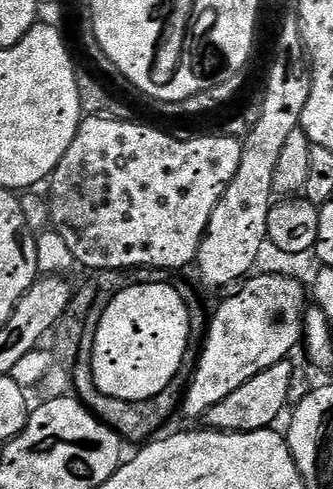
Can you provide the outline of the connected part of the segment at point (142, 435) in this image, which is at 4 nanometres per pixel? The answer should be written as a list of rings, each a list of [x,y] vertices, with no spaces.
[[[190,321],[191,335],[188,336],[186,354],[183,355],[182,367],[175,375],[170,384],[158,395],[148,401],[120,401],[112,397],[104,396],[97,389],[93,375],[93,351],[94,340],[98,333],[98,325],[92,325],[92,333],[88,333],[88,341],[82,341],[77,359],[71,368],[71,384],[75,396],[88,406],[88,409],[105,425],[119,433],[123,440],[134,442],[138,445],[151,440],[155,433],[172,415],[174,409],[179,408],[183,400],[184,390],[188,388],[192,376],[196,372],[196,365],[200,360],[200,350],[203,348],[205,333],[196,333],[196,321]]]

